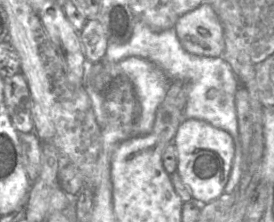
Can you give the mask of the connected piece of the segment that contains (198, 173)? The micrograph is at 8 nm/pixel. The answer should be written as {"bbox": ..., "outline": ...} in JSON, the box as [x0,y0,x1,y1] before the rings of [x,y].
{"bbox":[173,119,234,205],"outline":[[[184,119],[173,139],[177,151],[177,172],[200,205],[216,200],[224,193],[234,158],[232,136],[200,119]]]}

